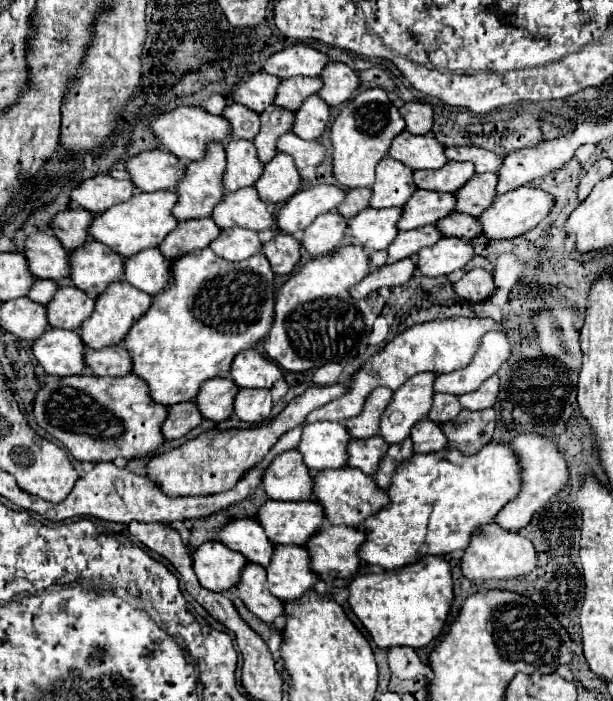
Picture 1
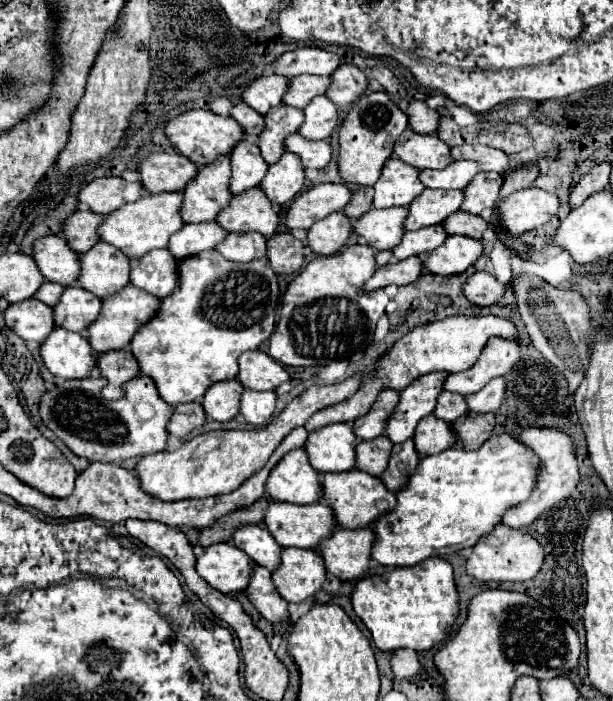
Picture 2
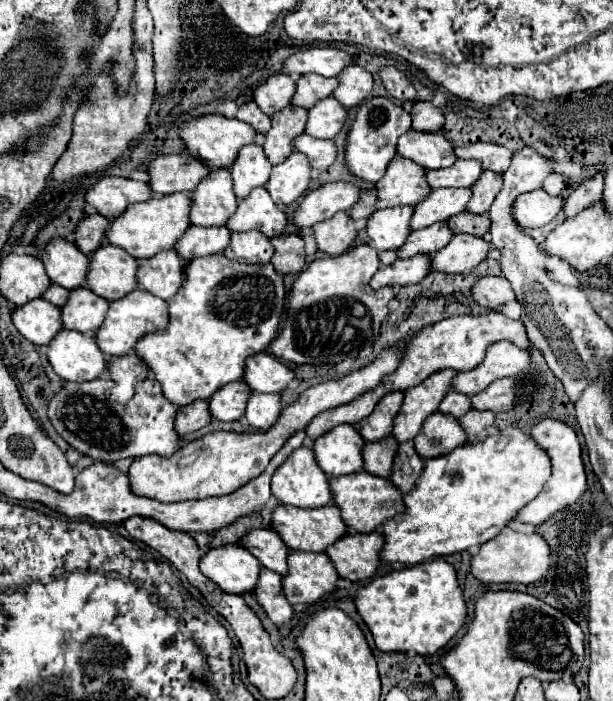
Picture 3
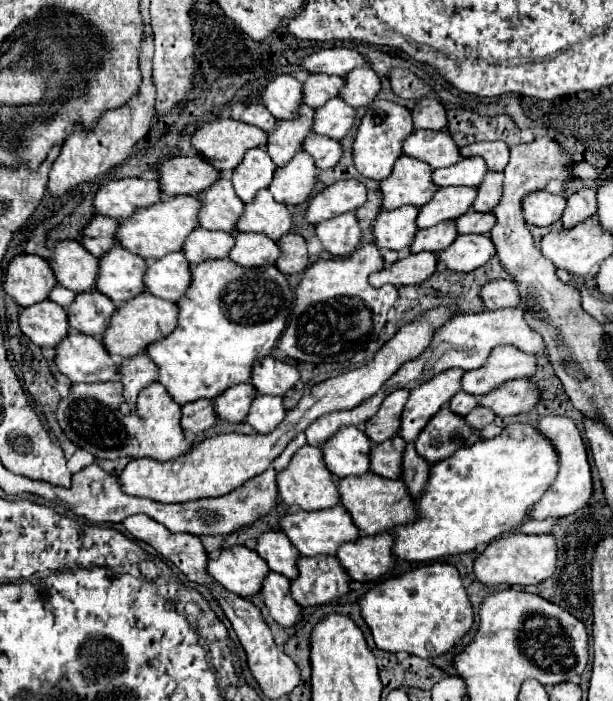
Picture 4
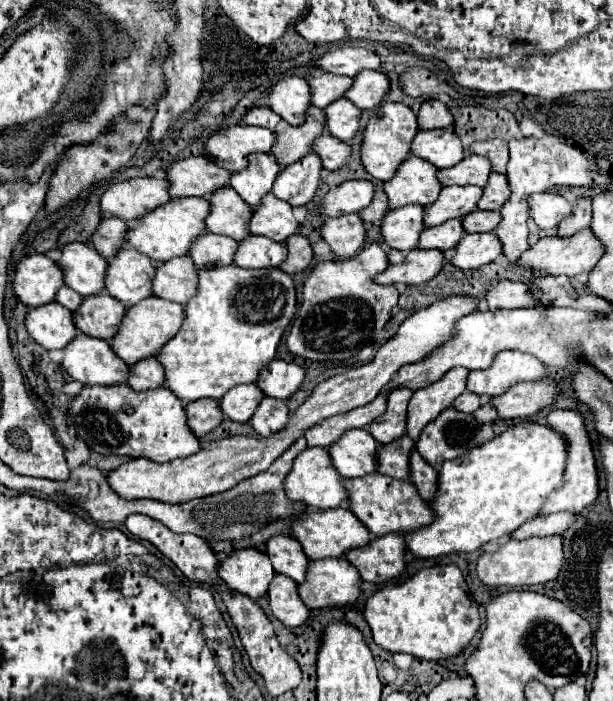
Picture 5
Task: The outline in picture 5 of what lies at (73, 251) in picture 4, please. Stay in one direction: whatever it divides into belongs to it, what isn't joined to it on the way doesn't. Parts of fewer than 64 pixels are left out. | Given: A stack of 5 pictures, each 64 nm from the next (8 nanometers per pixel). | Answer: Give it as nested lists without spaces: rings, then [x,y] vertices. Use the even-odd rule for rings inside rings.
[[[70,242],[62,246],[62,256],[56,260],[64,272],[64,284],[80,296],[94,296],[104,290],[106,260],[94,252],[92,246]]]

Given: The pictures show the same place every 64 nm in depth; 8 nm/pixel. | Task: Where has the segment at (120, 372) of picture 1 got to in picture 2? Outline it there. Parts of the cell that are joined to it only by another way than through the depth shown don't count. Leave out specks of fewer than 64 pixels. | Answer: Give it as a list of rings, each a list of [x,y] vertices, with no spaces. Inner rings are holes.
[[[120,348],[116,352],[96,354],[96,368],[110,382],[106,386],[106,398],[108,400],[122,398],[124,396],[122,384],[138,376],[138,362],[128,348]]]

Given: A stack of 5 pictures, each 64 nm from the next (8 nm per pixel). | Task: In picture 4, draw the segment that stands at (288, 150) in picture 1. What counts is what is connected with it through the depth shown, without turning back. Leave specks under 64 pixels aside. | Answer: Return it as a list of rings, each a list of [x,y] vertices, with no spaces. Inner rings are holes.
[[[320,134],[306,136],[302,142],[302,150],[314,158],[314,164],[320,170],[328,170],[328,168],[336,166],[342,156],[340,142],[328,138],[328,136],[320,136]]]

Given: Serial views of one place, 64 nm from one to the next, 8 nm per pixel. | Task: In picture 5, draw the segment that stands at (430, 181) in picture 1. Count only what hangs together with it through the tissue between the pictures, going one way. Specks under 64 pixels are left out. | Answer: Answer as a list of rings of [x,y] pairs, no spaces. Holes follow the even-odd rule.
[[[470,154],[460,164],[452,166],[448,170],[440,170],[438,180],[440,180],[442,186],[474,184],[474,186],[484,188],[486,180],[488,180],[488,174],[490,174],[490,160],[484,158],[484,156]]]

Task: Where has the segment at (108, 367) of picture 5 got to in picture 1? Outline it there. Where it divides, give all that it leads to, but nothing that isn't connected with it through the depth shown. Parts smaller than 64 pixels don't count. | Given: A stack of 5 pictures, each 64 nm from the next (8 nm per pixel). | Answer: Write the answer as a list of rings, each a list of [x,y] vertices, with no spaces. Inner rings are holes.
[[[48,328],[32,342],[32,352],[44,372],[52,376],[74,376],[84,370],[84,344],[72,330]]]

